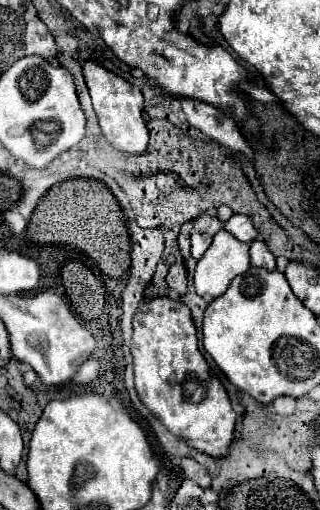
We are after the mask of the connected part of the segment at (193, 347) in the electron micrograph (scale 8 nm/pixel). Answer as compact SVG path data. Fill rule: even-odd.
M169 296L153 298L139 306L133 318L133 342L131 342L131 354L135 360L135 388L141 398L141 402L179 438L183 438L189 446L209 454L209 456L225 456L235 430L237 414L231 406L231 400L219 382L219 378L211 376L209 364L205 362L203 354L199 352L197 344L197 328L191 320L191 312L187 304L181 300L171 300Z

